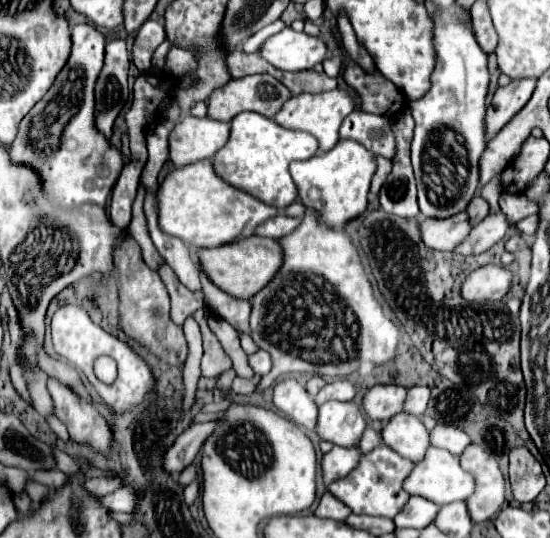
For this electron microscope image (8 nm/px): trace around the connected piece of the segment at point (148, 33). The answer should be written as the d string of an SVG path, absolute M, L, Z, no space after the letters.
M151 19L137 31L135 45L133 45L133 63L139 71L151 69L151 55L165 39L167 39L167 33L161 21Z

